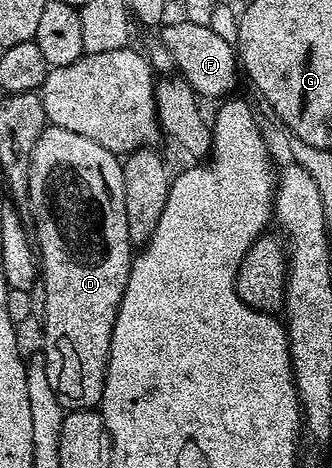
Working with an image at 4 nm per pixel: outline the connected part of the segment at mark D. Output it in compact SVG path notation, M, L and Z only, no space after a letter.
M48 124L47 128L41 131L41 139L37 139L37 144L33 146L33 159L29 163L29 191L26 204L31 205L31 217L35 220L33 237L37 242L37 257L41 262L41 284L45 287L45 315L41 318L41 325L43 325L41 352L49 371L49 383L53 387L53 395L57 395L57 403L61 403L64 410L67 411L95 409L103 400L103 384L107 378L107 361L111 358L111 332L115 317L121 307L121 299L125 295L125 287L133 260L129 223L125 223L125 187L123 186L123 166L120 158L116 154L110 153L105 147L101 147L101 143L93 143L93 139L85 139L85 135L76 135L74 131L65 131L65 127Z

